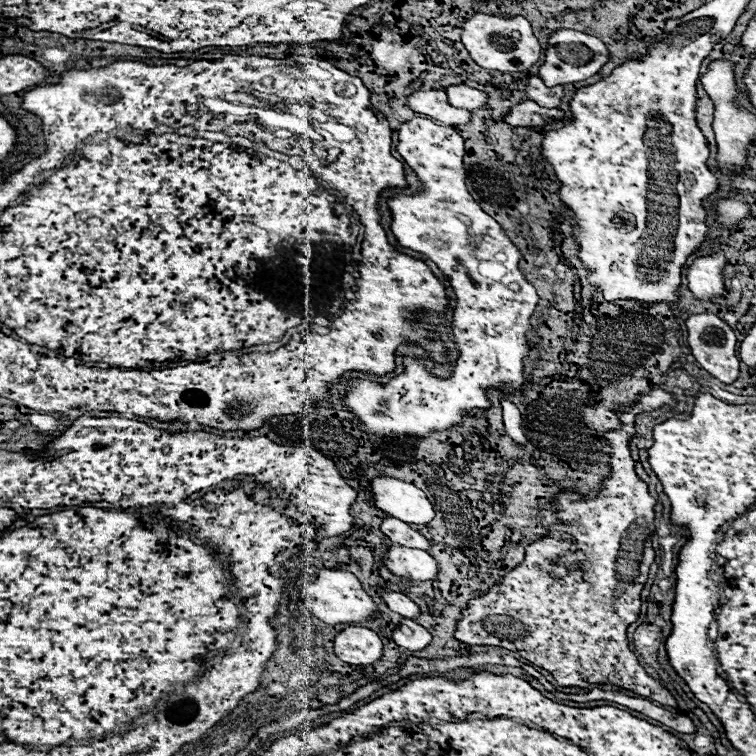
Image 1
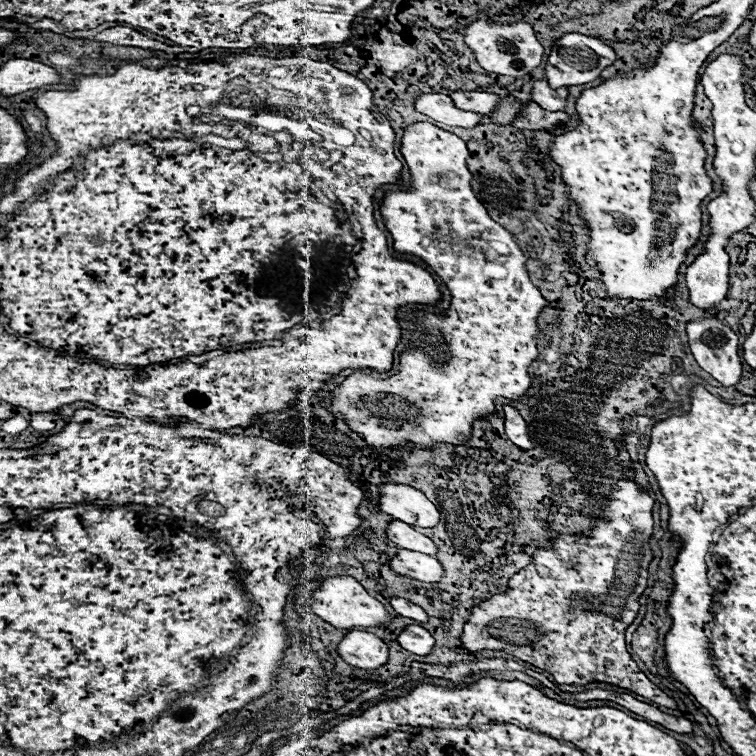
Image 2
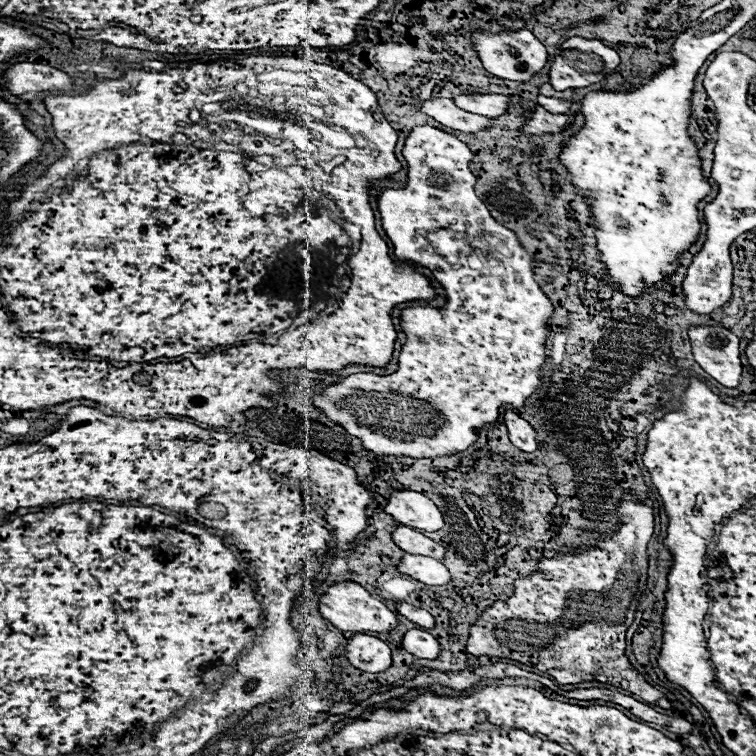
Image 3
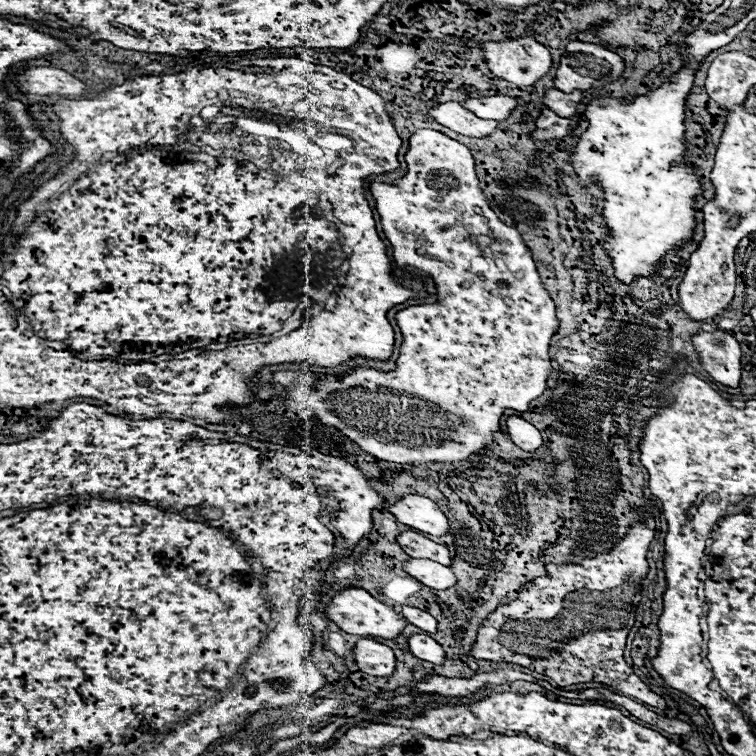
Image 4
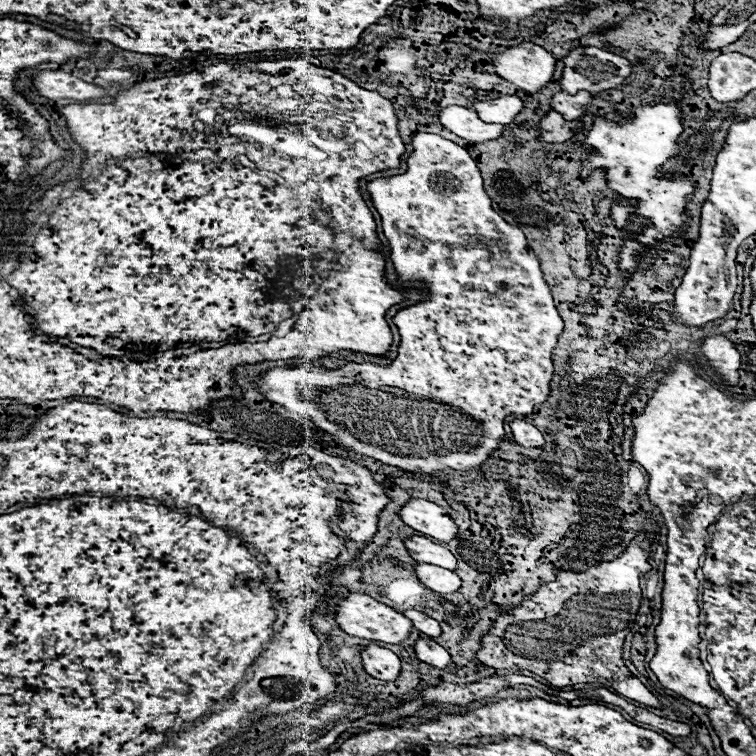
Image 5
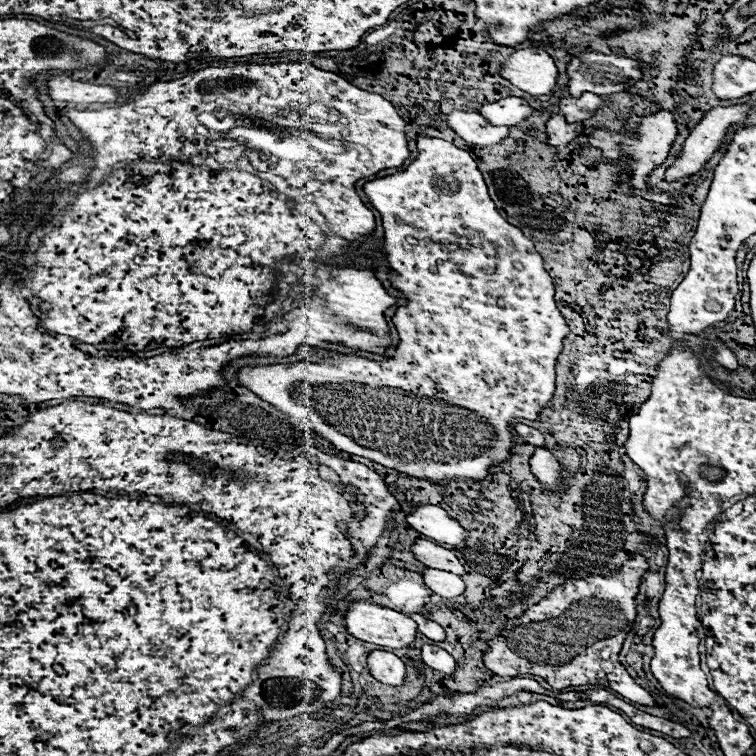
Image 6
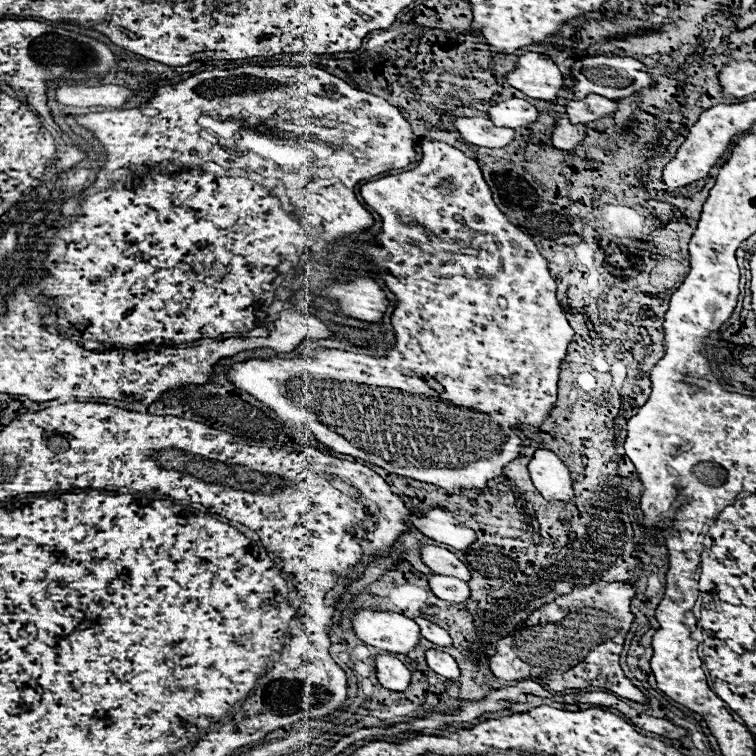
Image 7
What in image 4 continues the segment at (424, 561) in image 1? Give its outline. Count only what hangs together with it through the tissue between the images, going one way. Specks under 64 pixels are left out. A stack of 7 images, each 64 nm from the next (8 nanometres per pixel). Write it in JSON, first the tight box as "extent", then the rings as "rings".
{"extent":[404,558,456,590],"rings":[[[408,558],[404,562],[404,572],[408,572],[412,578],[434,590],[446,590],[456,584],[456,576],[448,566],[442,566],[426,558]]]}

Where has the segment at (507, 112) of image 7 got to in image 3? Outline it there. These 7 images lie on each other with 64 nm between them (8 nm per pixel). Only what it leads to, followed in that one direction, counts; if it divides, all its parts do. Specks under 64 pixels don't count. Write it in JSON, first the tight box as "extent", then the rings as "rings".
{"extent":[454,94,508,118],"rings":[[[460,94],[454,96],[454,102],[466,112],[474,112],[488,118],[498,118],[506,112],[508,106],[508,98],[502,94]]]}

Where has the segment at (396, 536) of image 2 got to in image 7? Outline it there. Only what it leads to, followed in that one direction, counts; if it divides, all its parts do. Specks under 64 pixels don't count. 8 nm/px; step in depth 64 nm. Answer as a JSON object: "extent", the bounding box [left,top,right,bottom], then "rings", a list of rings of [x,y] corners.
{"extent":[420,546,470,580],"rings":[[[422,546],[420,548],[420,558],[422,562],[438,574],[446,574],[446,576],[456,576],[460,580],[470,580],[470,572],[468,568],[446,548],[438,548],[438,546]]]}

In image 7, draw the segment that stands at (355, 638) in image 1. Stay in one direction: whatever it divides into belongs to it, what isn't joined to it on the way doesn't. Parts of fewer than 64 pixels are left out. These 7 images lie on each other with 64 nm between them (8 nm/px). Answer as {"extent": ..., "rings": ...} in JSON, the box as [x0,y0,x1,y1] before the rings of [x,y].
{"extent":[374,654,410,692],"rings":[[[378,654],[374,658],[378,682],[394,692],[404,692],[410,684],[410,670],[392,654]]]}

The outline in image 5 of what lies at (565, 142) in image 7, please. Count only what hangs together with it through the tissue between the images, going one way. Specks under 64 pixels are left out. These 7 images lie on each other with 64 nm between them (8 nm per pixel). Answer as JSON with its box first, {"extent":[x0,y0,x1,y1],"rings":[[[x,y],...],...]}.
{"extent":[540,110,582,142],"rings":[[[550,110],[542,120],[540,120],[540,140],[544,142],[566,142],[576,134],[576,128],[582,128],[580,120],[564,120],[558,112]]]}

